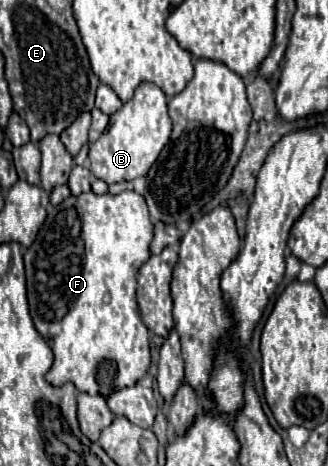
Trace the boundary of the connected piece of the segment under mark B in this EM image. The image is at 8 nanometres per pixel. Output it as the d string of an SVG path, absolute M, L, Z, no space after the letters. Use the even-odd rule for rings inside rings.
M141 82L135 88L133 98L111 116L109 126L107 130L103 130L99 140L89 146L91 172L107 184L145 176L151 168L151 162L155 162L163 146L169 142L169 136L171 120L167 114L167 96L159 86L151 82Z

